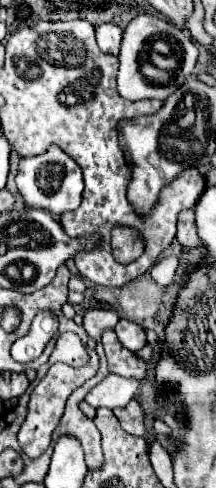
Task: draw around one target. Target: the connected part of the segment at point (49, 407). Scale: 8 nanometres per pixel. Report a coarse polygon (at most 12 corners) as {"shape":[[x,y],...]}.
{"shape":[[55,364],[35,386],[19,430],[23,454],[39,458],[51,444],[71,390],[96,375],[85,368]]}

